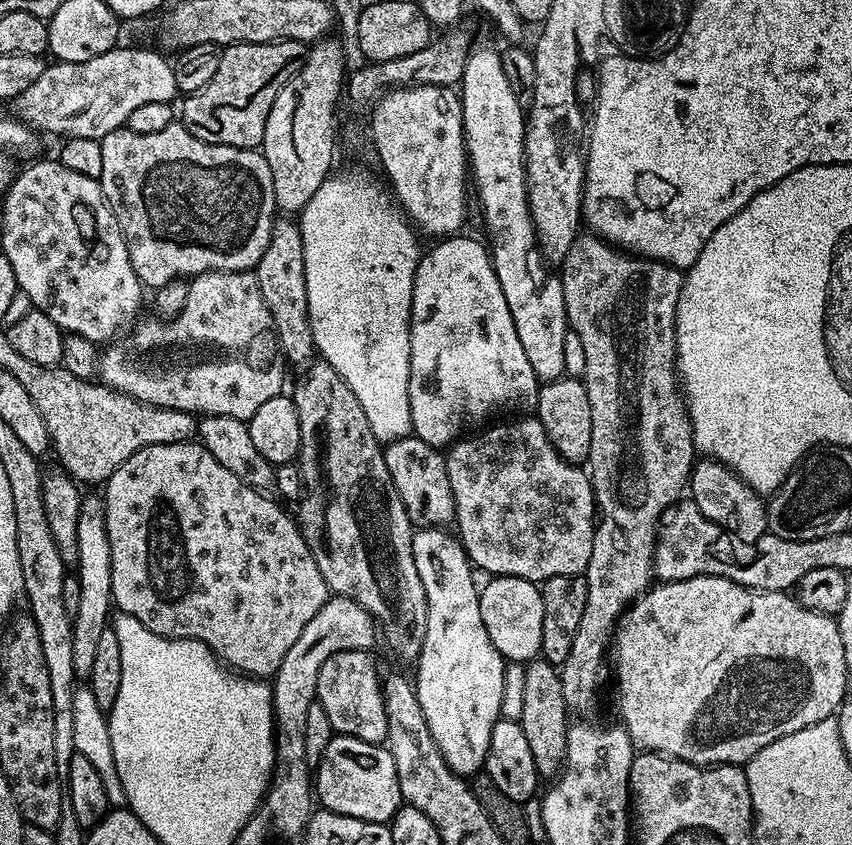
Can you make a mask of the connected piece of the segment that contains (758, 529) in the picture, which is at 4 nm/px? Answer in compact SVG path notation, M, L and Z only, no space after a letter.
M704 458L695 465L690 480L690 492L696 495L695 507L710 522L714 522L729 536L737 536L742 542L754 542L769 531L765 501L753 492L735 472L725 468L718 460Z

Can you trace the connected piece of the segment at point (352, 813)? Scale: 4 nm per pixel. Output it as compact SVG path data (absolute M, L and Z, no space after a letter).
M333 735L330 746L326 750L319 768L318 778L314 780L314 792L325 809L329 812L337 812L350 818L369 820L375 824L388 824L392 815L402 807L402 799L399 790L398 770L395 769L395 760L384 744L371 744L362 742L360 738L353 736Z

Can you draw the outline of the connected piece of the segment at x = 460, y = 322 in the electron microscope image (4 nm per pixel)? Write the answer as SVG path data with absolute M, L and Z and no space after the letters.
M452 234L447 238L441 239L436 242L436 245L432 249L425 251L420 260L420 265L417 268L416 281L413 284L413 300L412 300L412 325L410 326L410 382L408 383L408 397L410 398L410 414L412 415L412 431L414 433L415 439L420 439L422 443L428 444L429 449L432 450L444 450L449 447L453 442L459 441L461 439L460 431L468 424L468 416L472 420L484 420L487 418L491 412L500 412L503 408L528 408L524 410L532 410L537 407L538 401L540 399L540 389L542 387L541 381L537 379L534 370L531 368L531 364L528 358L526 358L526 353L522 348L522 344L519 341L518 334L515 330L514 318L511 317L510 308L506 304L506 297L500 292L499 280L493 275L492 267L486 262L486 257L480 252L480 249L474 247L477 242L477 237L464 236L465 234Z

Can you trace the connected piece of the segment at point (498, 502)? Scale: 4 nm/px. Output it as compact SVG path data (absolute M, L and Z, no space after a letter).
M532 414L525 416L528 416L525 420L512 420L509 424L500 424L497 428L490 429L488 432L489 437L482 437L476 445L464 445L464 442L460 442L451 449L451 452L453 451L452 457L449 455L446 463L448 465L448 477L450 478L452 492L456 498L455 523L457 525L460 524L459 539L468 543L467 548L479 551L480 564L488 565L488 574L501 574L503 570L509 569L513 576L522 576L524 580L533 582L543 582L555 576L579 576L588 567L594 543L594 524L592 528L593 505L590 503L590 492L586 487L585 473L579 467L563 460L552 449L552 443L548 440L546 430L539 418Z

